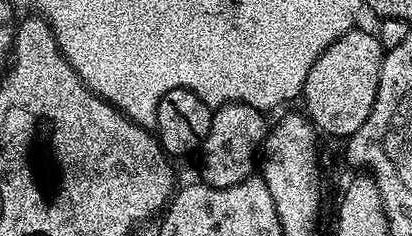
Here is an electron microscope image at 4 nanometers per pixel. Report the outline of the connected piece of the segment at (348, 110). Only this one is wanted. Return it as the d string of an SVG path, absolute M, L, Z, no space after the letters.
M354 26L345 32L311 66L307 73L307 82L303 93L305 100L304 115L313 122L318 133L348 138L363 126L371 106L375 104L375 94L379 84L381 60L386 49L382 48L380 38L372 31L364 32L360 26Z

